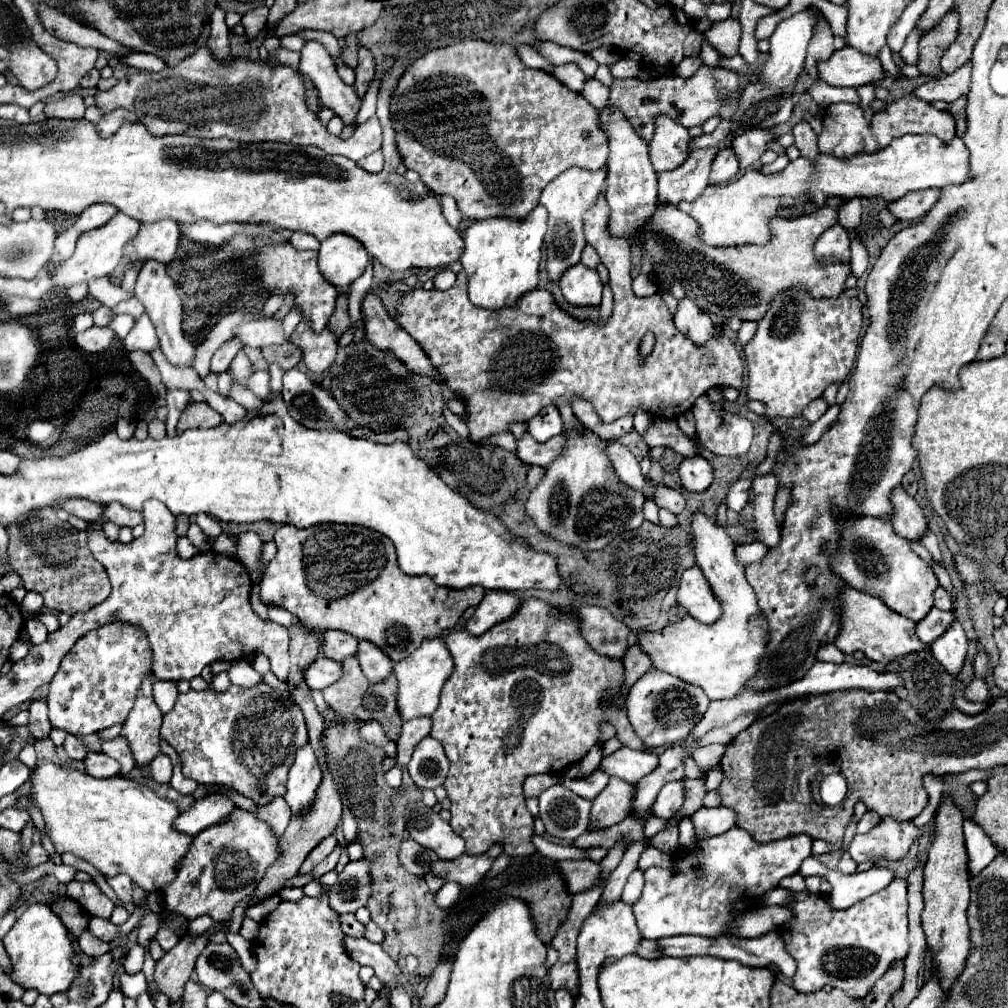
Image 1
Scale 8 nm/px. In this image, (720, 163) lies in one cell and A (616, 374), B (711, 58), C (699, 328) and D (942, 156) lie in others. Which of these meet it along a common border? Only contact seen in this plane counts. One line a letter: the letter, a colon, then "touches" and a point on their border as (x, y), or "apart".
A: apart
B: apart
C: apart
D: touches (726, 181)

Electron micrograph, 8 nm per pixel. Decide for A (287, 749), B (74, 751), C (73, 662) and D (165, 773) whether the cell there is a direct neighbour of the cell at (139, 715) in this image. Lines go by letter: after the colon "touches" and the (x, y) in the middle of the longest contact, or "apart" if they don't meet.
A: touches (160, 726)
B: apart
C: touches (136, 696)
D: touches (153, 758)

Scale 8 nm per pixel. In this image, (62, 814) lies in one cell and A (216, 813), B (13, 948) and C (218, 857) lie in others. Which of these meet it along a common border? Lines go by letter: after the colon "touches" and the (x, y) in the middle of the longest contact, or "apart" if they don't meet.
A: touches (178, 830)
B: apart
C: touches (177, 865)

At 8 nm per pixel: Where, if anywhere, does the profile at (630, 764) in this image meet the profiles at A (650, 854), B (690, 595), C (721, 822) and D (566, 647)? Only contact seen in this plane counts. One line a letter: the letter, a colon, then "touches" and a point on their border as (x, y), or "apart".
A: apart
B: apart
C: apart
D: touches (632, 748)

